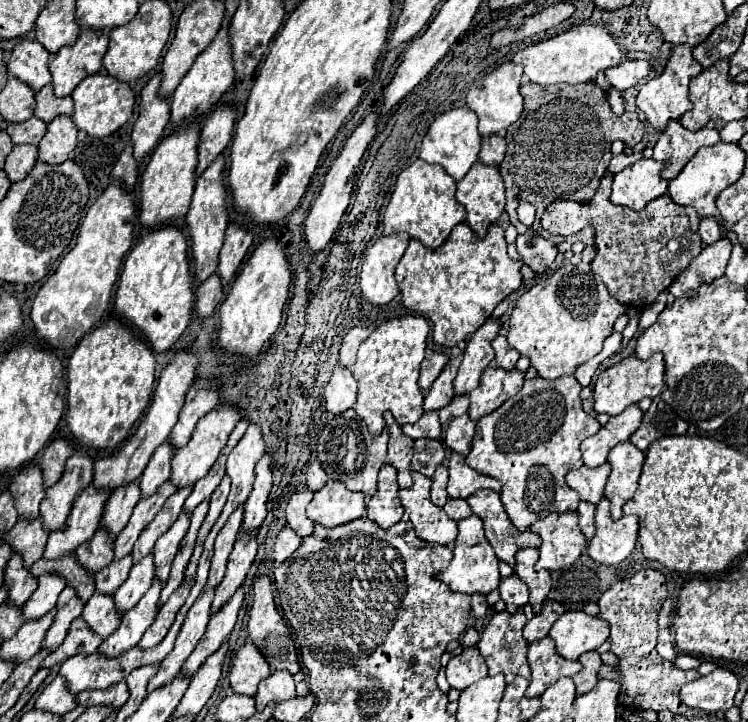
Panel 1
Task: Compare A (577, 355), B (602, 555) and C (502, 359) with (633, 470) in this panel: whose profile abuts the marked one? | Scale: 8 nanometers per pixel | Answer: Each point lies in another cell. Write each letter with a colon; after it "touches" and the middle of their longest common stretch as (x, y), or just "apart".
A: apart
B: touches (610, 509)
C: apart

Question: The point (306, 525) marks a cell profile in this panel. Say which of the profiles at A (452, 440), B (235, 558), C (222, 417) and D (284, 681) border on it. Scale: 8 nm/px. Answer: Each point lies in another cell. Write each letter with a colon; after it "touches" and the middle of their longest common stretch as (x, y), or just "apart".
A: apart
B: apart
C: apart
D: apart

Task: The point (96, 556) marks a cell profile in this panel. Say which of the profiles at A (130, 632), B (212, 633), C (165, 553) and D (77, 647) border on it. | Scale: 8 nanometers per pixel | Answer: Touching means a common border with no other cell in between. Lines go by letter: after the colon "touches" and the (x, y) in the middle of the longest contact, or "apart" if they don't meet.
A: apart
B: apart
C: apart
D: apart

